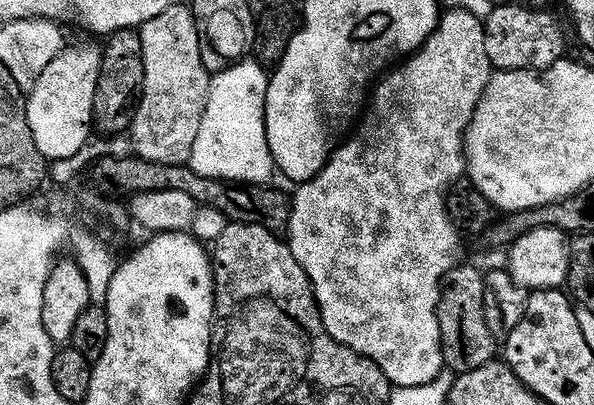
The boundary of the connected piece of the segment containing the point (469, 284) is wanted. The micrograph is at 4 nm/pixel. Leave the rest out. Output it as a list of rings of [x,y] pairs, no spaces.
[[[457,263],[442,281],[436,318],[444,362],[449,369],[453,368],[453,373],[477,370],[478,366],[482,366],[497,355],[497,337],[492,336],[490,328],[486,326],[486,316],[482,306],[483,293],[484,272],[476,269],[472,264]]]

